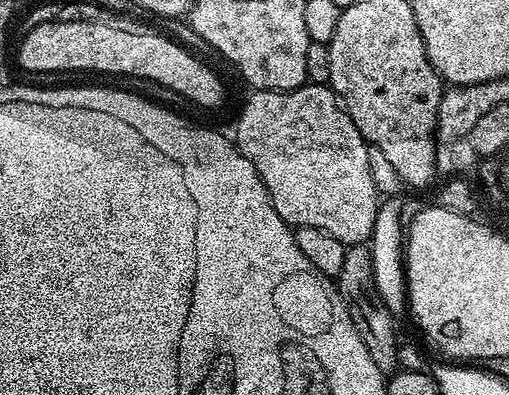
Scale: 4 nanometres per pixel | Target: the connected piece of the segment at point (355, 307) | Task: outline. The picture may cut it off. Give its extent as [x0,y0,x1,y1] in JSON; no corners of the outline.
[338,245,398,373]

